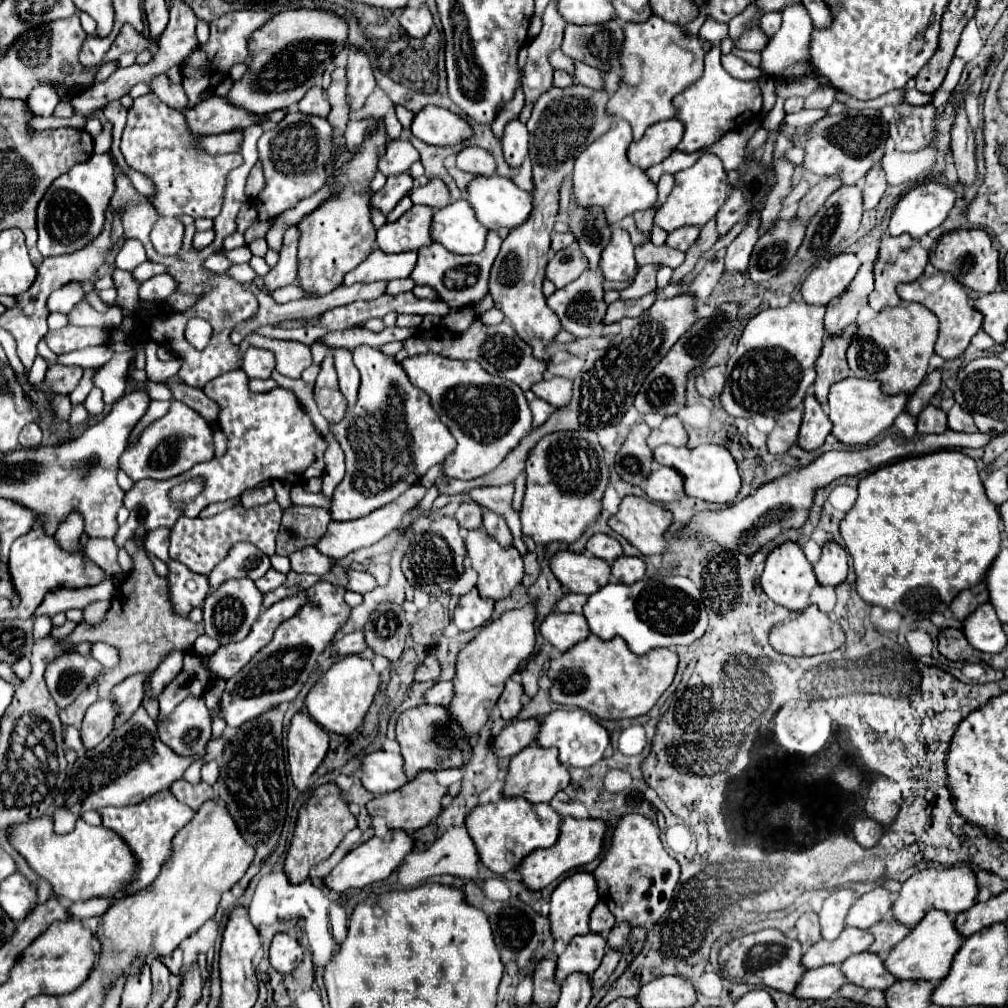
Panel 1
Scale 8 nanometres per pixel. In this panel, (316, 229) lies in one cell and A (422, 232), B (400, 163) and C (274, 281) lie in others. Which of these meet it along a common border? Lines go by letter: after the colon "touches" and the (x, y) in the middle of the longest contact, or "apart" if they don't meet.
A: touches (375, 238)
B: touches (381, 155)
C: touches (297, 253)

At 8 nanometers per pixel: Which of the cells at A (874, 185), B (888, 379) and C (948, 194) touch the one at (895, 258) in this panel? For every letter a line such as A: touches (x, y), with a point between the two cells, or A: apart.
A: apart
B: touches (890, 306)
C: touches (903, 233)

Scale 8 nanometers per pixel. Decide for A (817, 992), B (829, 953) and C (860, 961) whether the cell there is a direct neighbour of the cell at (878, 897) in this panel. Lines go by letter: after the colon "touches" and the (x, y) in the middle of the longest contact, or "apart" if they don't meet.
A: apart
B: touches (858, 928)
C: apart

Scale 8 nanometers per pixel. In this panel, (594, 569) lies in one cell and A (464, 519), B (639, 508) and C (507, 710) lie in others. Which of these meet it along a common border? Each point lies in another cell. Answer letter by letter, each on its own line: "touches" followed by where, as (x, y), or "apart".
A: apart
B: apart
C: apart

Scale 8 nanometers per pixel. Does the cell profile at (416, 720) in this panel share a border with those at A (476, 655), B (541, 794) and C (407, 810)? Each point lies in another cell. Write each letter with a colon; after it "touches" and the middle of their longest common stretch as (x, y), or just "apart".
A: touches (459, 723)
B: apart
C: touches (419, 773)

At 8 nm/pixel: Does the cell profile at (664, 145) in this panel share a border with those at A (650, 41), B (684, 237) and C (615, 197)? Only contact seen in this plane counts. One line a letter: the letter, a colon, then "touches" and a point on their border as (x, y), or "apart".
A: touches (651, 125)
B: apart
C: touches (631, 161)

